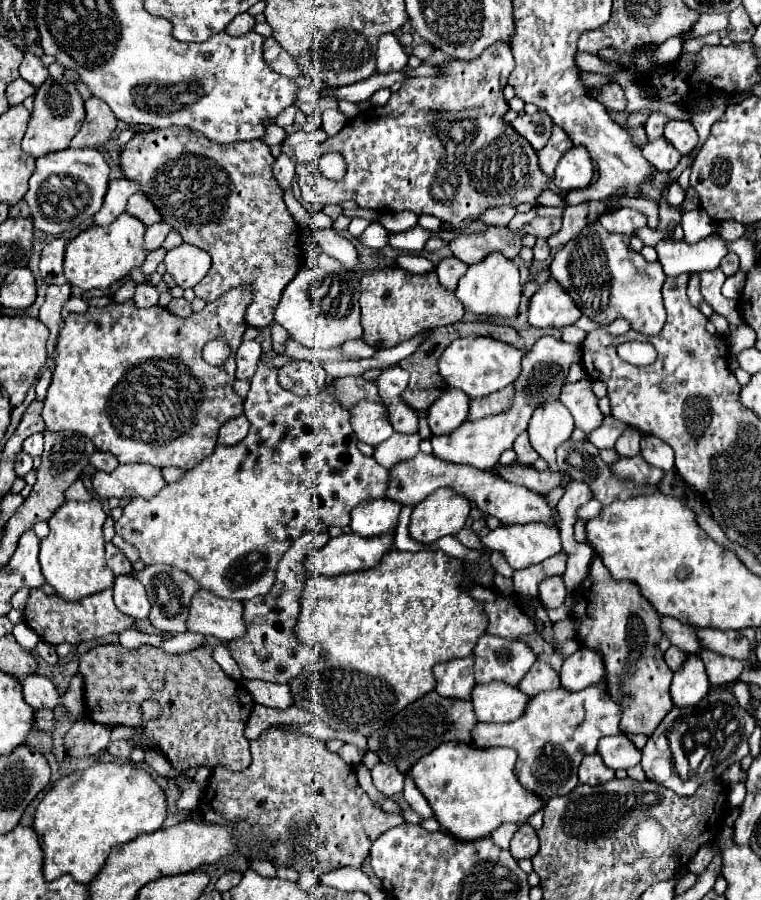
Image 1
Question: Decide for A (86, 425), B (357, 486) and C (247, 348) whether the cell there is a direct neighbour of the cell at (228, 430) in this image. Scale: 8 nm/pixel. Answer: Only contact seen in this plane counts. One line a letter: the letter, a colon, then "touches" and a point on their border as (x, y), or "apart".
A: touches (223, 423)
B: touches (244, 437)
C: apart

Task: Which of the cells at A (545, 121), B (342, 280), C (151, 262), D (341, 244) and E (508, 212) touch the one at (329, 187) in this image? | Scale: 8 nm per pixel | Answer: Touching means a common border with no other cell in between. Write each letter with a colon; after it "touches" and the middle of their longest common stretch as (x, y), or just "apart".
A: touches (523, 137)
B: apart
C: apart
D: apart
E: touches (492, 207)

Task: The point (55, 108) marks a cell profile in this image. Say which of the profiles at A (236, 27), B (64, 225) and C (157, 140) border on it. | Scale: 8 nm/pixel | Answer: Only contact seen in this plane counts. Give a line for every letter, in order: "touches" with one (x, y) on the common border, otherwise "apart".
A: apart
B: touches (52, 151)
C: apart

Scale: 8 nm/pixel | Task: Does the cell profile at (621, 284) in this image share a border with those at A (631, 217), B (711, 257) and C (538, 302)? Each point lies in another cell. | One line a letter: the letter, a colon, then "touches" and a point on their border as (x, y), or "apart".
A: touches (612, 231)
B: touches (662, 268)
C: touches (567, 294)

